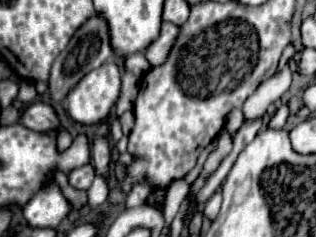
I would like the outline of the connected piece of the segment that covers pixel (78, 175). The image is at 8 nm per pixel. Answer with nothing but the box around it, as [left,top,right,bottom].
[68,164,94,190]

